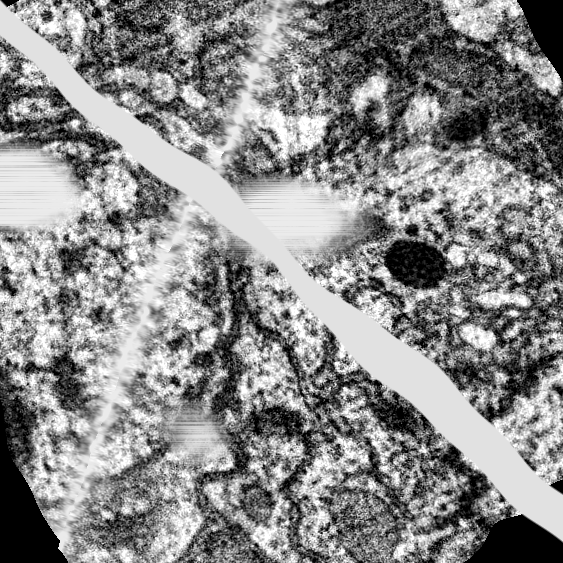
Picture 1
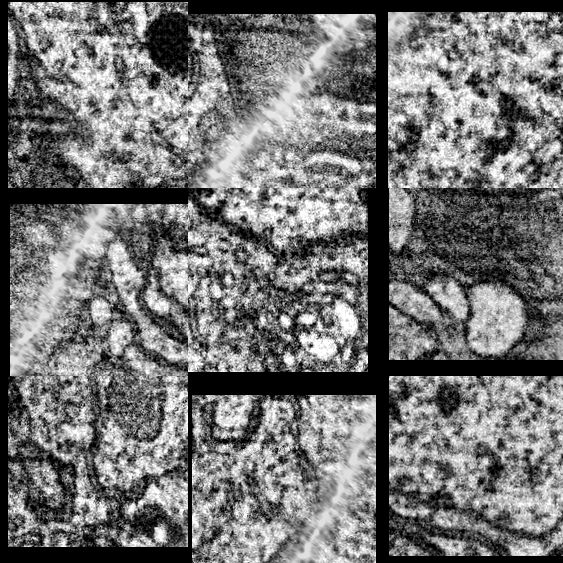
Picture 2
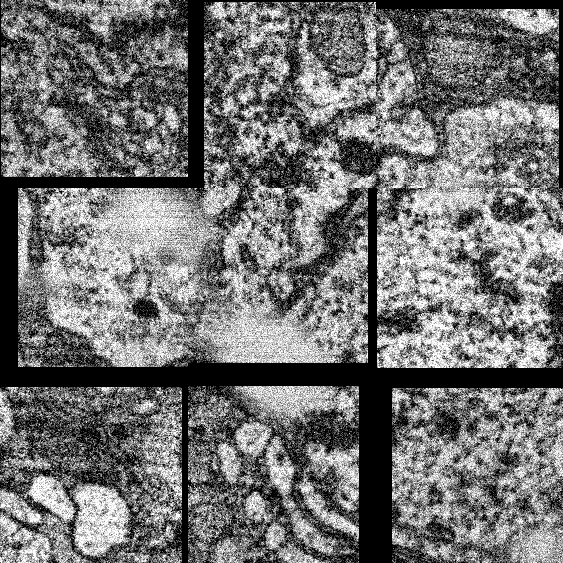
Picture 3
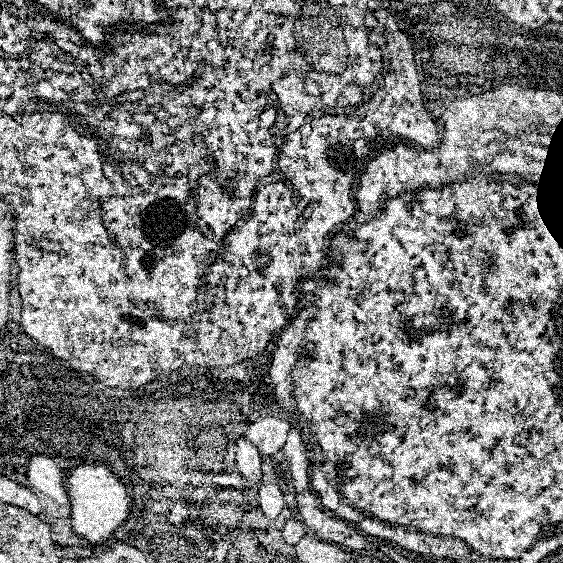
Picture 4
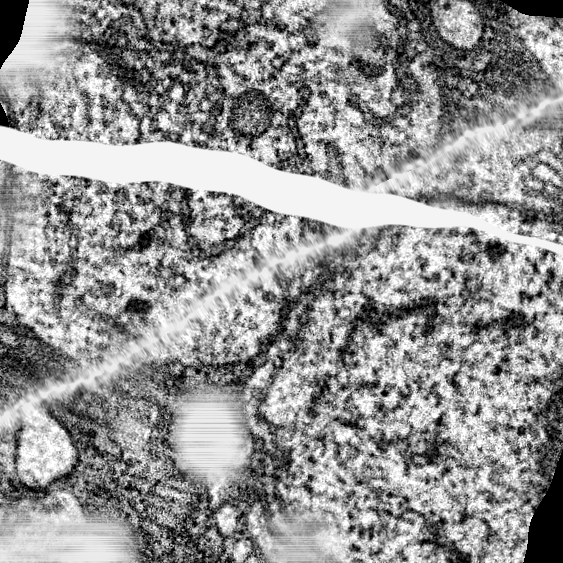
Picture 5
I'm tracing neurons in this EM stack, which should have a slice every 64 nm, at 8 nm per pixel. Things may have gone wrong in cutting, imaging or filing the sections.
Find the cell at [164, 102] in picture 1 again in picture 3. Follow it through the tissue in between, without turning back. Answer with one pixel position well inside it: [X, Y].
[276, 532]

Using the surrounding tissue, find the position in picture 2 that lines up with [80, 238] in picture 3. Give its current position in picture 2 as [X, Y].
[64, 69]

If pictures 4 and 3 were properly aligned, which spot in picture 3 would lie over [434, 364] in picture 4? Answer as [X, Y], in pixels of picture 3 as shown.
[435, 356]

